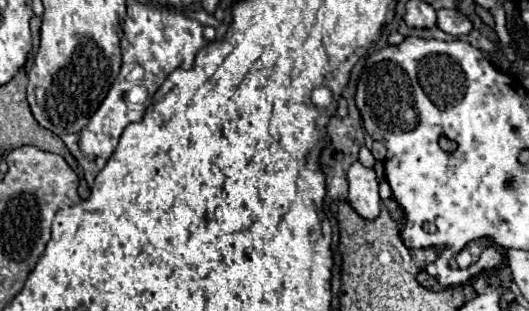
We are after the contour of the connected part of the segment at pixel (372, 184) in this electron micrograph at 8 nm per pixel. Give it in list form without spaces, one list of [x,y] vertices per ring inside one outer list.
[[[354,161],[348,169],[348,201],[352,209],[364,219],[376,219],[380,213],[378,181],[372,169]]]

